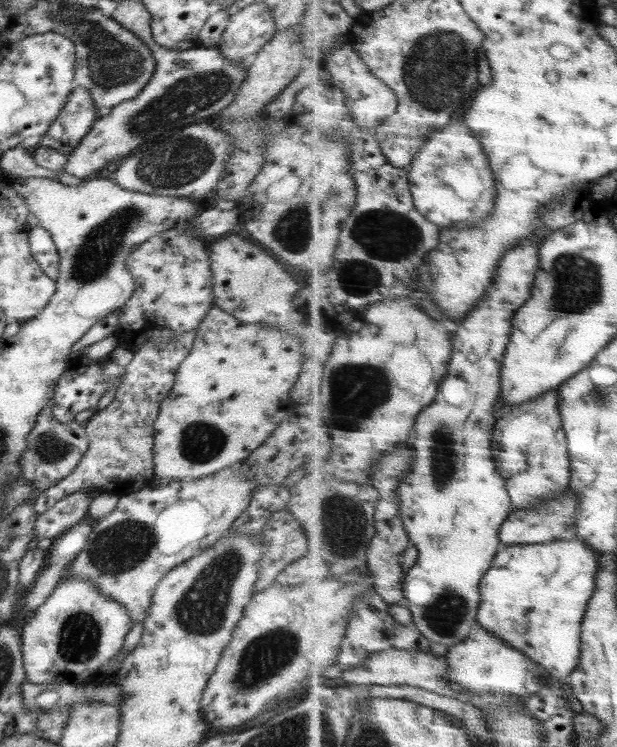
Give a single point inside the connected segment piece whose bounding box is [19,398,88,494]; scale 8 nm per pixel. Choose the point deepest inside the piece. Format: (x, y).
(54, 449)

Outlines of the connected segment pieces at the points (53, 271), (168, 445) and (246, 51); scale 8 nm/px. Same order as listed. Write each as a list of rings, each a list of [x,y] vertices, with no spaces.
[[[33,223],[30,226],[29,243],[32,256],[40,265],[42,272],[55,280],[59,275],[59,254],[50,234],[45,228]]]
[[[216,305],[211,306],[211,310],[200,321],[193,347],[180,363],[172,390],[161,402],[153,425],[156,430],[152,450],[156,484],[216,475],[223,468],[244,461],[256,448],[260,448],[260,444],[264,444],[264,440],[272,436],[282,418],[286,417],[270,414],[286,408],[294,409],[292,400],[288,400],[288,392],[292,392],[294,396],[303,389],[298,383],[298,377],[304,361],[300,352],[300,341],[294,335],[260,323],[243,323]]]
[[[265,3],[250,4],[229,15],[228,26],[224,29],[216,47],[223,54],[223,57],[232,63],[242,63],[244,59],[250,58],[251,55],[258,52],[262,45],[275,35],[275,30],[276,23],[270,8]]]

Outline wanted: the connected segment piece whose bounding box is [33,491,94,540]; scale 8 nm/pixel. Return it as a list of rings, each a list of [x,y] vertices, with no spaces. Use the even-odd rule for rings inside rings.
[[[78,491],[58,500],[37,518],[34,525],[34,538],[57,538],[71,526],[82,522],[88,512],[88,505],[94,496],[87,491]]]

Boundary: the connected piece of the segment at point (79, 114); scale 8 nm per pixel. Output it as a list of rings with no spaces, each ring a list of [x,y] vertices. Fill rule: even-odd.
[[[75,84],[68,102],[37,143],[70,155],[95,123],[96,111],[91,94]]]

